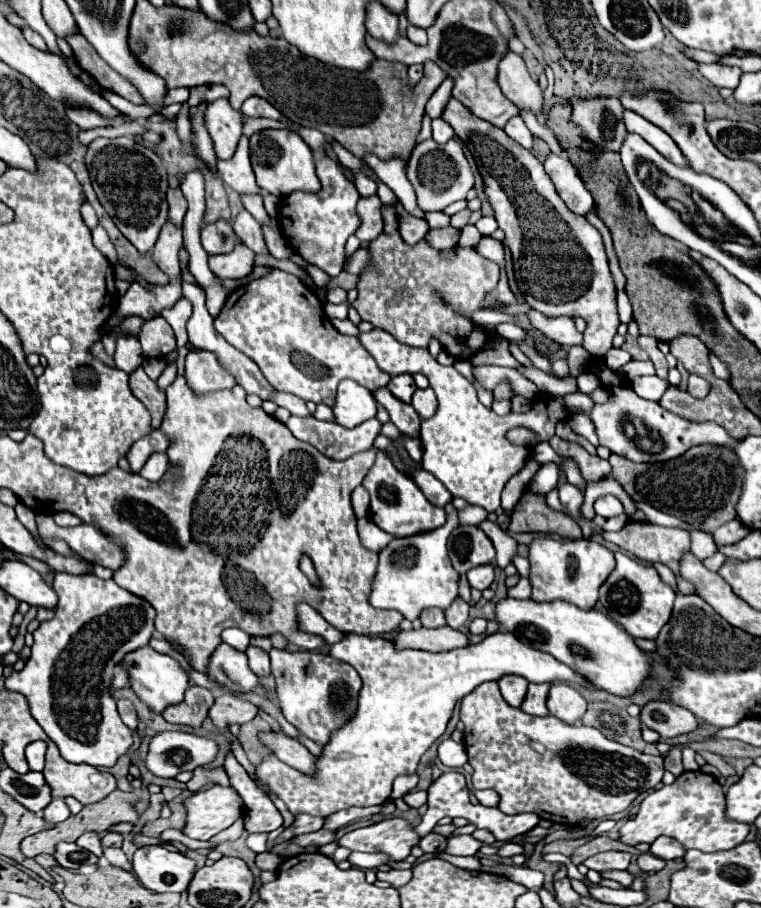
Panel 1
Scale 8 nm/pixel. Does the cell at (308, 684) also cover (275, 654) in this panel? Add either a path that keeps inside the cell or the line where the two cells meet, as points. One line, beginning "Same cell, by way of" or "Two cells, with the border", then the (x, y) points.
Same cell, by way of (307, 686)

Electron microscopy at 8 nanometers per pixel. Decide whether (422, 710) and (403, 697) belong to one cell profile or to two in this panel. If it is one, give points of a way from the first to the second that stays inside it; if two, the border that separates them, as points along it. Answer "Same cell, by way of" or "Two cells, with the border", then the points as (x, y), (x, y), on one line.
Same cell, by way of (412, 706)

